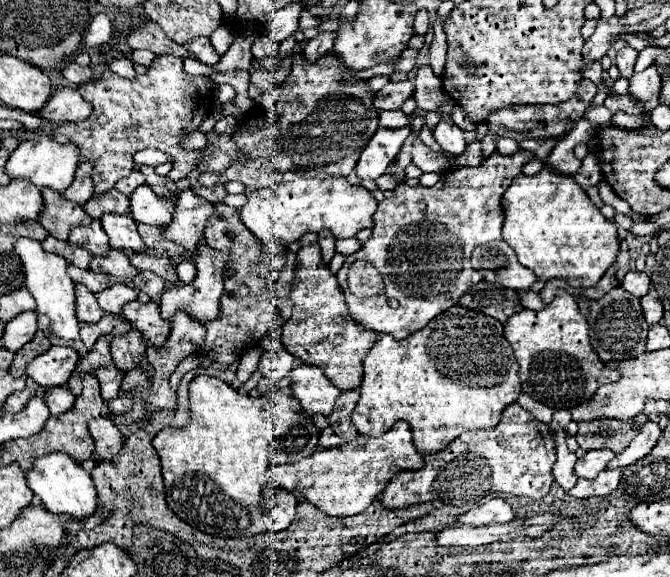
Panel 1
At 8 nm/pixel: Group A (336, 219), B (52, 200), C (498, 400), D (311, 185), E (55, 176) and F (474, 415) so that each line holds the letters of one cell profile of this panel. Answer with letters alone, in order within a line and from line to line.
A D
B
C F
E

